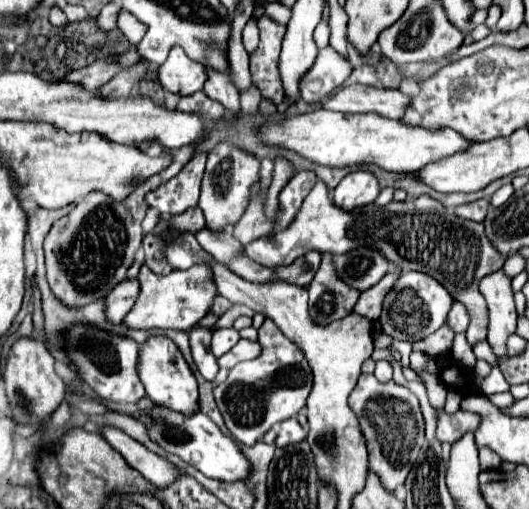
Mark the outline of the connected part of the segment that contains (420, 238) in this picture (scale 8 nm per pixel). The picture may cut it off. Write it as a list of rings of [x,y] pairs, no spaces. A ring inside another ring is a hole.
[[[318,181],[304,199],[292,225],[244,245],[244,255],[260,265],[274,269],[280,265],[290,265],[296,257],[312,249],[340,255],[356,247],[374,247],[382,251],[384,257],[402,271],[422,271],[432,275],[450,291],[456,301],[466,305],[472,319],[466,331],[468,343],[474,345],[476,341],[486,339],[488,309],[484,297],[478,291],[478,283],[480,277],[502,269],[506,259],[496,253],[496,247],[488,241],[484,223],[456,217],[440,201],[434,201],[426,195],[404,203],[392,201],[380,211],[374,203],[366,205],[364,209],[344,211],[332,203],[326,185]]]

